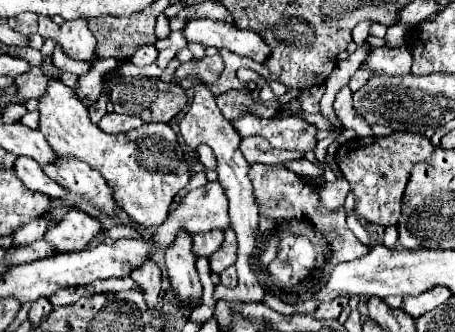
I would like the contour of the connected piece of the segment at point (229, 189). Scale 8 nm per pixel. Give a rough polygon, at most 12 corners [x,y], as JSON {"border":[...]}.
{"border":[[198,76],[180,134],[208,144],[238,236],[238,286],[214,300],[262,302],[252,264],[260,216],[242,138]]}

